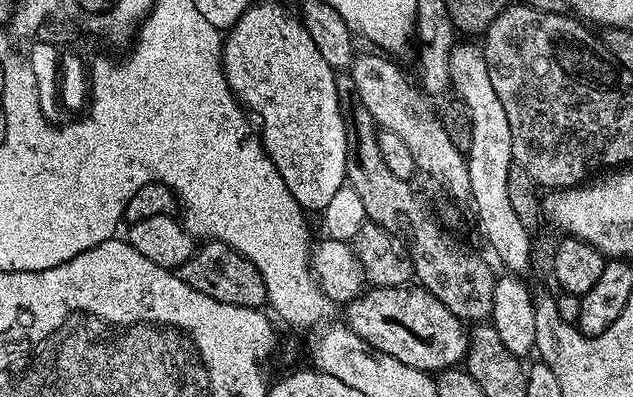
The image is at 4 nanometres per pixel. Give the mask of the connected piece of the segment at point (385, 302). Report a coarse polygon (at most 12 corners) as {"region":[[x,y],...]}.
{"region":[[419,285],[372,287],[347,325],[425,373],[465,362],[465,324]]}

